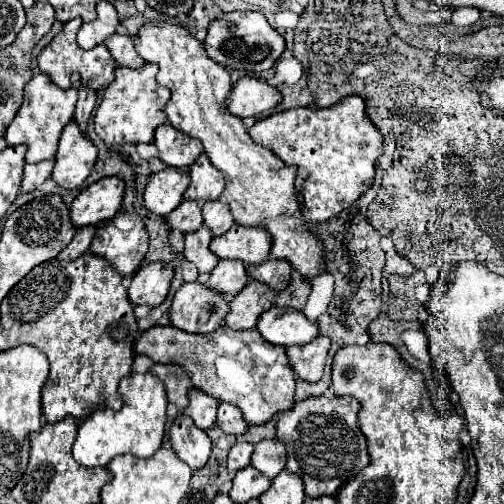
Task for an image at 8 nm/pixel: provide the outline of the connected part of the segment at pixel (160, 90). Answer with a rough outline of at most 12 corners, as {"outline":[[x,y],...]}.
{"outline":[[156,63],[118,67],[94,115],[108,145],[150,143],[166,123]]}

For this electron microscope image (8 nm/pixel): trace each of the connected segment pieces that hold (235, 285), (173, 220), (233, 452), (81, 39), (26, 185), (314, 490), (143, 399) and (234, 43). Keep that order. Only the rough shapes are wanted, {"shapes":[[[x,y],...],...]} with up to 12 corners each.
{"shapes":[[[220,259],[208,285],[230,297],[250,277],[244,261]],[[182,201],[168,217],[172,229],[184,233],[202,227],[196,201]],[[238,439],[228,453],[228,471],[250,465],[254,445]],[[110,1],[96,5],[94,21],[82,23],[78,43],[92,49],[116,33],[120,19]],[[54,159],[24,165],[22,191],[52,175]],[[354,397],[276,415],[286,469],[336,495],[370,463]],[[152,373],[120,381],[120,411],[98,409],[72,447],[84,467],[150,457],[164,441],[166,389]],[[234,11],[208,27],[210,59],[260,75],[284,37],[258,11]]]}

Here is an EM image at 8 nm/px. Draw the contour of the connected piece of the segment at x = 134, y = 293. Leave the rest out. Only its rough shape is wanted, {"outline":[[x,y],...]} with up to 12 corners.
{"outline":[[170,263],[142,265],[130,283],[134,305],[158,307],[170,289]]}

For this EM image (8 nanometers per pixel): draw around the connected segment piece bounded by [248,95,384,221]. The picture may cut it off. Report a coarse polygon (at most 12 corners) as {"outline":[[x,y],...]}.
{"outline":[[366,101],[296,107],[248,133],[286,165],[306,221],[370,189],[384,153]]}

